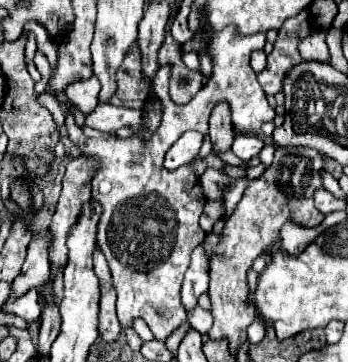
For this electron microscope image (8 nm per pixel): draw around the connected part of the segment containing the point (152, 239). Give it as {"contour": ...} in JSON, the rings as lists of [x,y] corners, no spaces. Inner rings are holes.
{"contour":[[[234,25],[216,33],[216,37],[210,41],[210,55],[214,59],[212,77],[188,105],[176,105],[170,101],[170,69],[160,67],[152,83],[152,97],[162,105],[162,121],[148,141],[142,137],[142,109],[101,104],[86,117],[88,127],[106,133],[130,127],[132,135],[128,139],[120,139],[116,135],[108,139],[90,139],[74,123],[72,115],[66,117],[66,129],[72,143],[84,155],[98,155],[102,163],[92,183],[92,197],[104,207],[98,225],[98,247],[102,249],[112,271],[112,283],[118,293],[118,319],[124,329],[132,327],[132,321],[140,317],[146,321],[154,337],[164,341],[180,323],[186,321],[186,311],[180,301],[180,285],[190,263],[192,249],[206,237],[198,225],[206,199],[202,195],[198,177],[188,165],[182,165],[176,171],[168,171],[162,167],[162,161],[168,147],[190,129],[202,131],[206,137],[200,149],[200,157],[210,155],[212,143],[208,141],[206,127],[210,111],[218,101],[228,101],[236,133],[242,129],[258,131],[262,123],[274,119],[274,109],[268,105],[266,93],[262,91],[260,83],[256,81],[256,73],[250,67],[250,53],[262,49],[264,43],[264,33],[242,35]],[[113,107],[120,109],[120,117],[108,116]]]}

